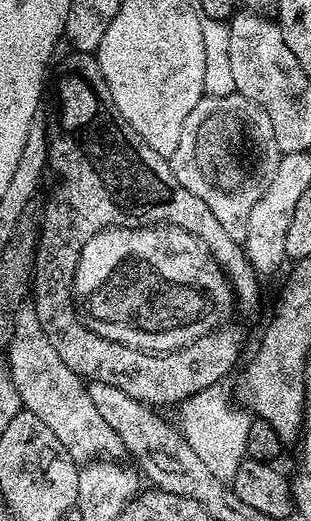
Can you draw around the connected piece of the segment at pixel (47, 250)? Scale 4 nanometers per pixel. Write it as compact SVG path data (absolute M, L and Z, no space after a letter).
M96 58L86 59L89 60L85 63L85 72L73 71L57 83L57 127L52 128L49 138L47 167L50 172L59 174L62 183L61 191L57 191L57 199L53 199L53 207L49 207L49 219L45 219L45 239L42 240L41 254L38 256L37 272L31 280L31 306L39 317L39 325L43 325L43 333L47 333L47 341L51 341L55 353L59 353L59 361L63 361L63 365L81 376L82 380L115 385L115 389L123 389L127 397L135 397L135 401L154 409L162 409L168 403L180 405L195 393L218 386L222 382L220 379L225 379L232 373L233 366L241 355L240 329L231 327L232 325L221 325L198 340L191 341L186 347L164 354L150 353L109 340L86 325L73 308L73 278L80 251L91 237L108 227L178 227L193 235L209 251L211 258L226 275L240 309L242 307L245 311L253 311L260 305L262 280L245 255L244 246L226 233L223 225L219 225L216 220L215 213L207 209L207 204L199 201L195 193L179 185L168 158L151 149L120 115L119 109L109 97L108 87L100 75Z

